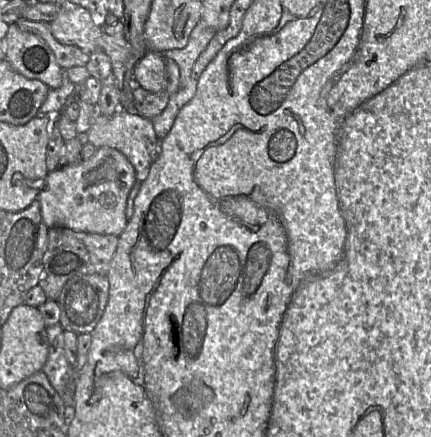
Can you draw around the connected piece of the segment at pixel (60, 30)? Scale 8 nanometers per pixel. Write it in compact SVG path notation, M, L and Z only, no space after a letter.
M66 3L61 6L56 18L49 24L53 36L62 44L77 46L88 54L102 50L100 49L102 25L95 23L90 12L80 5Z

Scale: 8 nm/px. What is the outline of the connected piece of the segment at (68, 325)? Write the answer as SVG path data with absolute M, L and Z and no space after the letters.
M88 274L72 277L64 285L57 299L61 326L77 335L91 334L104 313L108 298L107 275Z

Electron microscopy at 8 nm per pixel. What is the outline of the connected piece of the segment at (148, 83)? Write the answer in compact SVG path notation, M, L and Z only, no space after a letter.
M147 51L133 69L134 85L149 92L166 90L166 69L163 53Z

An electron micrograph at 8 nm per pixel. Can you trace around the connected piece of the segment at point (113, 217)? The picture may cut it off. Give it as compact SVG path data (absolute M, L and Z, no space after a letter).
M102 146L88 160L48 172L37 196L45 224L75 231L119 236L126 227L126 206L136 172L120 151Z

